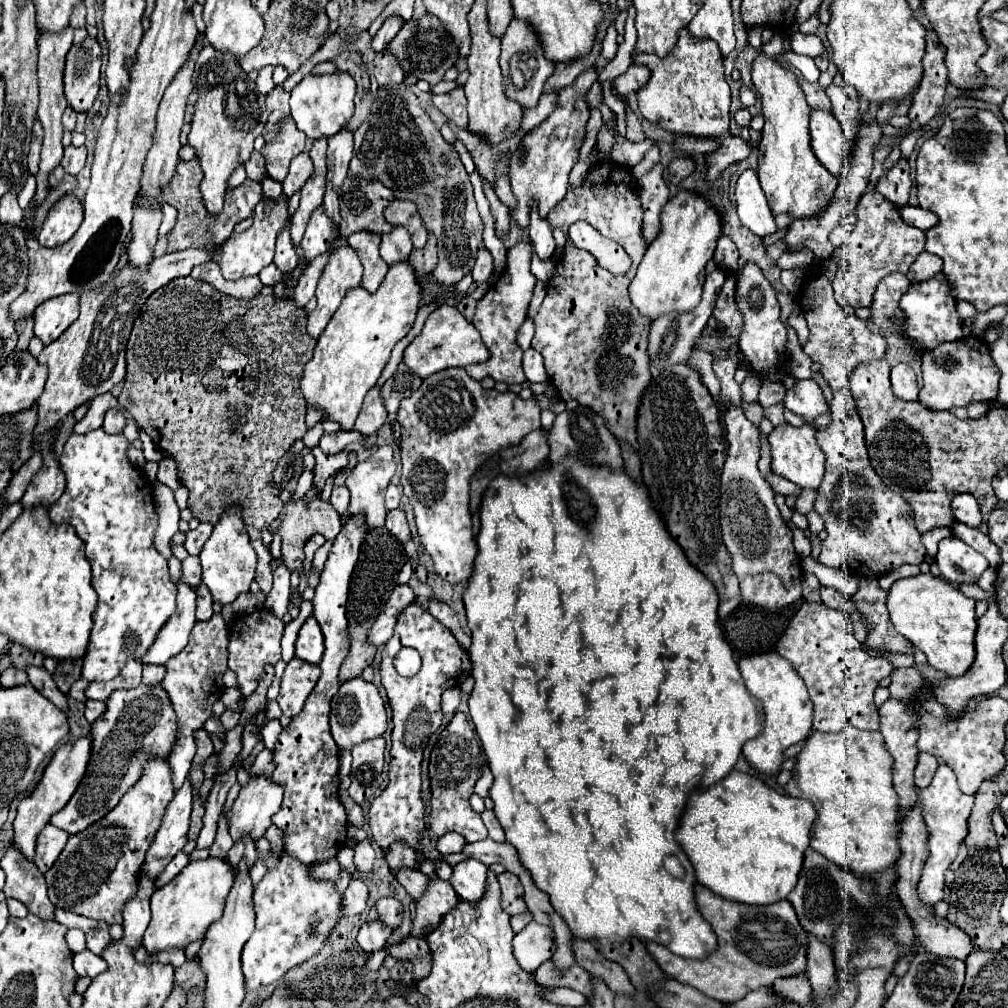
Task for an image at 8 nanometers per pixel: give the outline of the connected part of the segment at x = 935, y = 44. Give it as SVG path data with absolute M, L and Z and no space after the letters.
M926 29L926 55L924 55L924 79L912 99L908 117L912 121L918 121L920 125L926 125L940 109L946 85L948 85L948 69L944 65L944 47L936 35L934 29Z

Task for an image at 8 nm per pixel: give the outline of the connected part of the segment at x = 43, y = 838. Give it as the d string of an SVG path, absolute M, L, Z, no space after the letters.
M50 823L42 829L42 833L38 835L38 841L36 841L36 857L34 857L34 863L42 873L46 873L46 869L50 869L52 863L58 859L58 855L62 853L62 849L68 843L68 837L70 837L70 833L60 831L58 827L54 827Z

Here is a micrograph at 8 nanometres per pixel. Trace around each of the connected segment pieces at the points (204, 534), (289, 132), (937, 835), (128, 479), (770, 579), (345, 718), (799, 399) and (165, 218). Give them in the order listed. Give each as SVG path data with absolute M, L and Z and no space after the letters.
M200 523L194 531L188 531L186 543L184 543L186 551L188 551L190 555L200 555L204 543L206 543L206 541L210 539L210 535L212 535L212 529L214 529L214 527L208 525L208 523Z
M282 121L278 135L262 149L268 167L268 177L272 177L274 181L284 181L290 161L304 151L304 141L306 135L296 129L294 121Z
M944 763L938 765L938 771L934 773L932 783L918 791L918 797L926 803L926 825L930 827L930 855L928 855L926 867L924 867L920 883L918 883L918 897L926 905L934 905L944 897L944 873L956 859L956 855L960 851L960 843L968 835L968 817L970 817L970 811L974 805L974 797L964 795L958 789L956 775Z
M102 427L100 429L94 429L94 431L90 431L90 433L84 433L84 435L76 435L76 433L72 433L70 435L70 439L66 441L66 445L64 445L64 453L62 453L62 457L60 457L60 471L64 473L64 477L66 477L66 491L62 493L62 497L58 499L58 503L54 503L52 507L50 507L50 521L54 523L54 525L70 525L70 527L74 527L74 531L76 531L76 535L84 541L84 547L86 547L86 555L90 557L90 561L92 561L92 585L94 585L94 591L98 593L98 611L94 613L94 629L92 629L92 635L90 635L90 645L88 645L88 653L86 653L86 657L84 657L84 665L82 665L82 679L84 681L88 681L88 683L94 683L94 681L110 681L110 679L114 679L120 671L122 671L122 667L126 665L126 661L128 659L136 659L136 661L142 661L142 657L146 655L146 651L152 647L152 643L156 641L156 635L158 635L158 631L168 623L168 619L174 615L174 611L176 611L176 591L178 591L178 587L176 587L176 583L172 583L172 579L170 579L170 573L168 573L168 561L166 561L166 557L162 555L162 553L158 553L156 551L156 547L154 547L154 533L156 533L156 529L158 529L158 513L156 513L156 505L154 505L154 489L152 489L152 483L146 483L146 477L144 477L144 473L138 469L138 467L134 467L132 465L132 461L128 459L128 455L126 455L126 451L128 451L128 447L130 447L130 443L128 443L128 439L122 435L122 433L118 433L118 435L110 435L110 433L106 433Z
M730 407L724 415L726 425L726 463L722 469L722 485L720 485L720 525L722 525L722 539L726 549L732 557L732 571L740 581L740 591L744 603L756 605L764 611L778 611L802 597L802 565L800 557L792 545L792 529L784 523L780 509L774 503L774 491L770 483L758 471L758 455L760 455L760 441L758 429L746 419L740 407Z
M362 677L344 681L338 693L332 697L332 711L330 711L330 729L336 745L344 751L350 751L362 741L380 737L386 731L386 727L388 727L388 719L384 711L384 701L376 685L370 681L364 681Z
M814 379L796 381L796 385L790 391L786 391L784 407L800 415L808 425L814 425L814 421L820 415L828 413L828 401Z
M168 205L162 207L162 225L160 225L160 231L158 231L160 237L166 237L172 231L172 227L176 223L176 217L178 217L176 207L168 207Z

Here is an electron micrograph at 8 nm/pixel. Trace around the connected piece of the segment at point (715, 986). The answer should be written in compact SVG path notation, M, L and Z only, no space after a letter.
M696 885L696 899L704 919L712 923L718 935L718 951L698 961L678 957L656 943L646 943L662 971L666 971L672 979L702 991L710 999L736 1003L750 991L770 987L780 977L796 977L806 973L808 933L798 923L790 901L772 903L770 907L746 907L742 903L730 903L700 885Z

